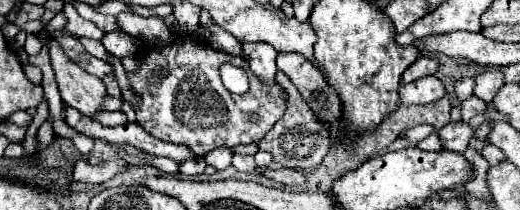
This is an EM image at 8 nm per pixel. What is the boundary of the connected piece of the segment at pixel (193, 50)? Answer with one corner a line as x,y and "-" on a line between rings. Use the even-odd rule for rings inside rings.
178,35
178,39
174,39
168,45
152,45
148,51
142,51
138,55
140,61
140,69
134,73
126,73
128,81
130,81
130,91
134,91
138,97
142,97
140,105
132,105
134,113
136,113
136,123
150,133
152,137
160,139
160,141
170,141
170,143
178,143
178,145
186,145
194,151
194,155
204,157
208,151
216,149
216,147
236,147
236,145
250,145
250,143
258,143
268,129
282,117
286,101
282,95
280,85
262,85
254,73
250,73
246,59
244,57
230,57
226,53
214,51
210,45
203,42
196,43
190,41
190,37
186,35
186,39
182,39
-
224,63
232,63
240,69
246,69
246,75
250,79
250,91
244,95
232,95
220,81
220,65
-
166,67
170,71
170,77
166,77
164,81
160,81
158,85
148,85
146,77
154,71
-
250,115
258,115
258,121
250,121

